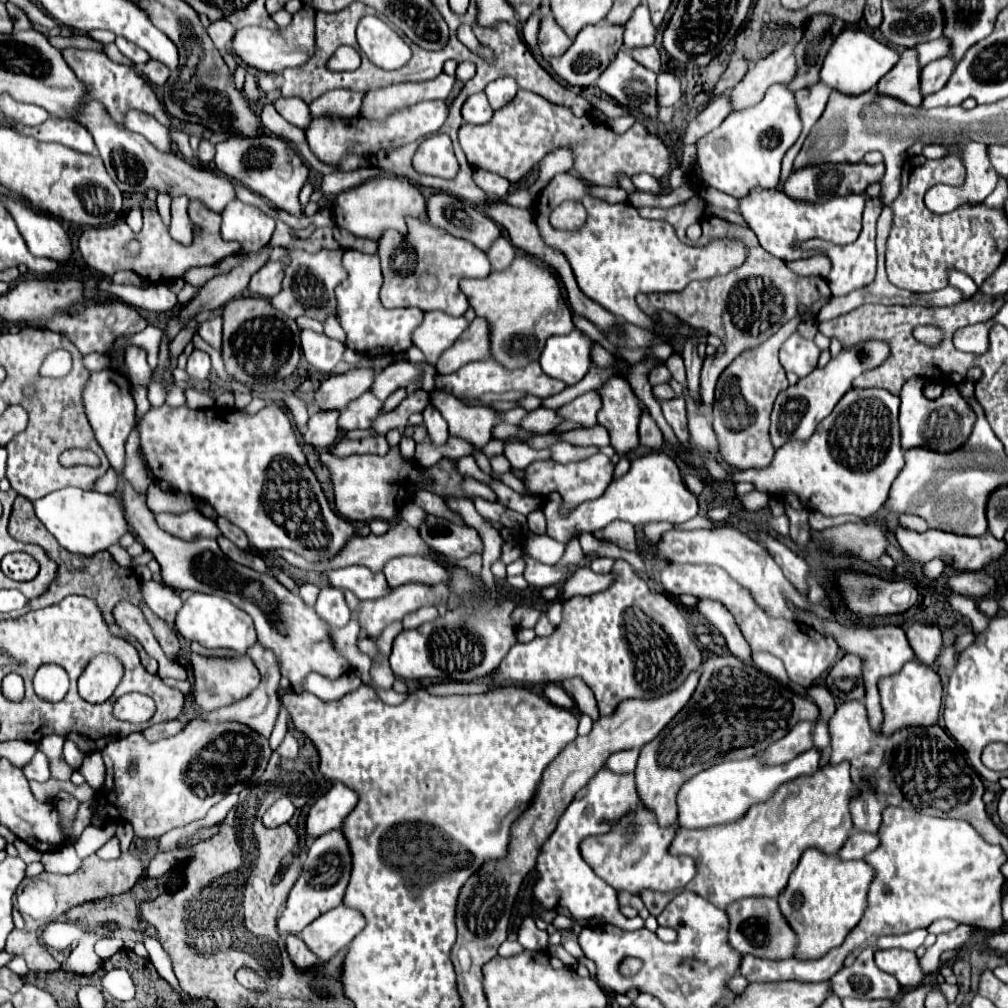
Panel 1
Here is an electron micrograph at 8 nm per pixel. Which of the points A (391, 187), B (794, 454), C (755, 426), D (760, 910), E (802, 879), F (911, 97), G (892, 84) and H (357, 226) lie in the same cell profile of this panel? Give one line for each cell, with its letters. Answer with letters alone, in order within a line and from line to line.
A H
B
C
D
E
F G

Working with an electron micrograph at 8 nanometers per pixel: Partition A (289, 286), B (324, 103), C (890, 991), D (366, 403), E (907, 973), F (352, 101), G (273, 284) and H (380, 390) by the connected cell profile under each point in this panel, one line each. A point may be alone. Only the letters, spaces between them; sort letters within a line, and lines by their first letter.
A
B F
C
D
E
G
H

